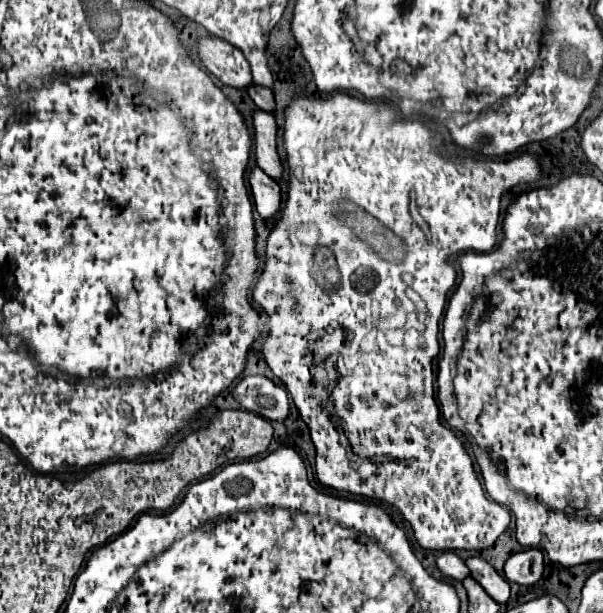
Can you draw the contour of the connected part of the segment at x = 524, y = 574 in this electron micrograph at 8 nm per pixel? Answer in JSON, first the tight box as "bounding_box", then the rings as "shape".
{"bounding_box":[504,549,544,585],"shape":[[[524,549],[514,553],[504,565],[506,579],[518,585],[534,585],[542,577],[542,571],[544,559],[540,549]]]}

